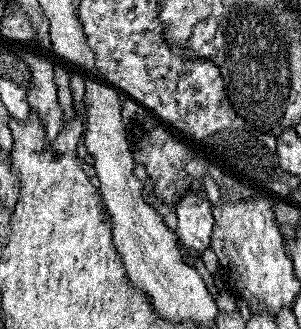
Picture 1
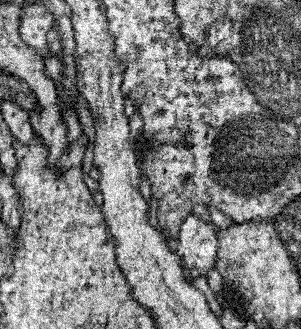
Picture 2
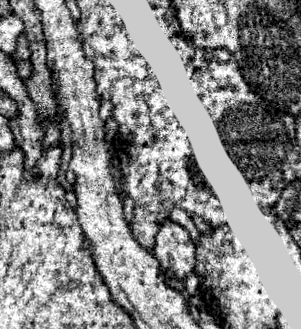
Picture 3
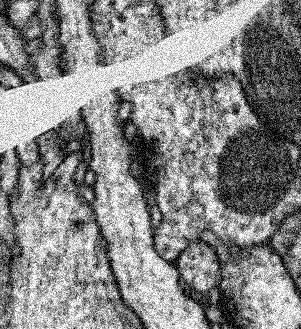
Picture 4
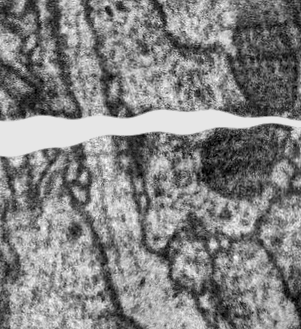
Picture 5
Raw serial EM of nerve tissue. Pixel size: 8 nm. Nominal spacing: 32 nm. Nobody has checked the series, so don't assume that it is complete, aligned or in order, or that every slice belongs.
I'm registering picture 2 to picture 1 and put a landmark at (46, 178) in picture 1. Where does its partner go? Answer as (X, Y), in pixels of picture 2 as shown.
(50, 197)

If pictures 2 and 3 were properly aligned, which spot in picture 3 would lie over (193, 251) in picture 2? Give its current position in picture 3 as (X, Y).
(170, 253)

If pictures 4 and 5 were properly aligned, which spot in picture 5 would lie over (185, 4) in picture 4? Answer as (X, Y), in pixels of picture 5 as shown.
(186, 1)

